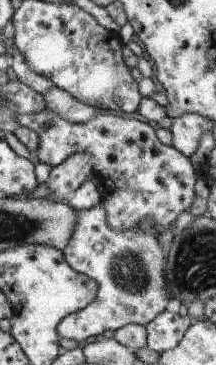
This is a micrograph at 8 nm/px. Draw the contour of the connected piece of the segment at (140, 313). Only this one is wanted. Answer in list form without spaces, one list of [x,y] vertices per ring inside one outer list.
[[[101,203],[97,207],[77,211],[77,215],[75,231],[62,252],[70,268],[97,282],[98,292],[86,308],[61,320],[58,336],[79,343],[104,332],[116,332],[126,325],[145,326],[166,311],[171,299],[164,280],[167,255],[159,245],[152,219],[144,219],[133,231],[115,231],[107,225],[106,211]]]

